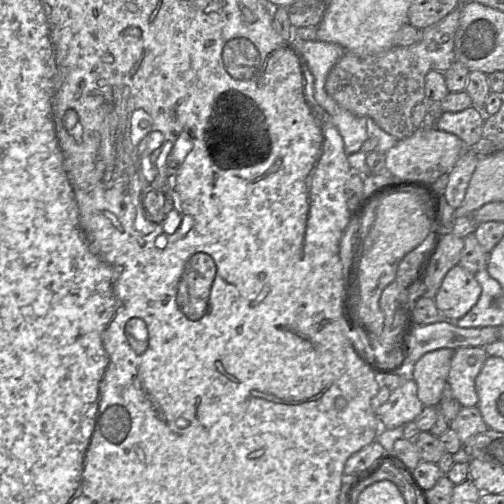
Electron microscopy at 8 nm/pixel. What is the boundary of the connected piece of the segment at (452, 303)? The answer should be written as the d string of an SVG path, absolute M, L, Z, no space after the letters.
M458 264L447 272L433 300L443 317L455 322L469 312L480 294L474 275Z

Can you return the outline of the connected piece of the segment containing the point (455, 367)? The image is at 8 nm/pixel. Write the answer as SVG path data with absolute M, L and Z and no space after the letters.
M460 347L455 350L447 377L454 398L462 407L477 406L475 379L488 355L484 347Z

